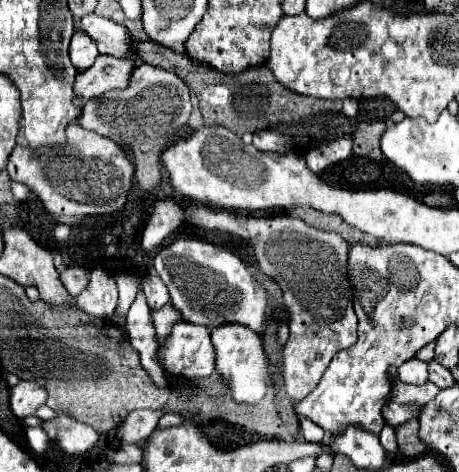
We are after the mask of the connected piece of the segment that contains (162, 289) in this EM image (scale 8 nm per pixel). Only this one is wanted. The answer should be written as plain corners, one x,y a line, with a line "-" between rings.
147,275
143,278
142,285
150,309
161,308
166,302
170,302
168,288
160,280
160,276

